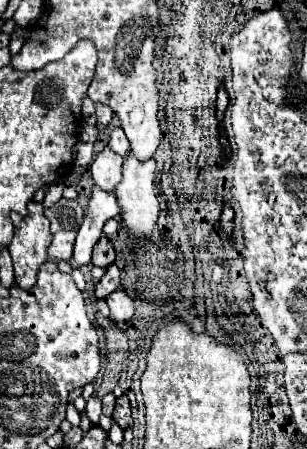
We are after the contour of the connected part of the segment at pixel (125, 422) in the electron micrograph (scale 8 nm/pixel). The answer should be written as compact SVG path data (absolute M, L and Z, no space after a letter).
M120 396L116 400L116 408L114 408L114 414L112 414L114 422L126 430L132 426L132 414L130 414L130 402L128 402L128 396Z

